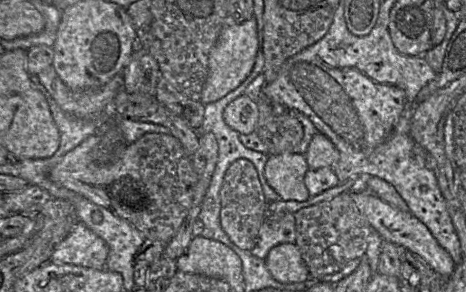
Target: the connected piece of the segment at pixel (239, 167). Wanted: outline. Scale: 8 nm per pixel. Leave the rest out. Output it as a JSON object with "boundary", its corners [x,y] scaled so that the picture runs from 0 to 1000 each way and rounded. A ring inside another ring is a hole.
{"boundary":[[[532,545],[504,548],[487,579],[472,647],[472,767],[491,818],[519,856],[541,856],[554,832],[560,774],[573,740],[573,692],[547,565]]]}

